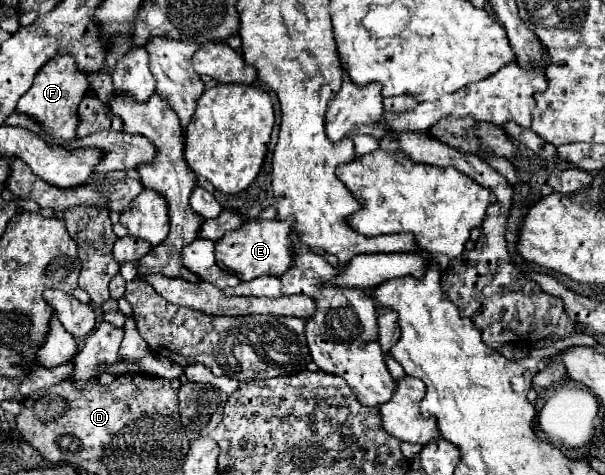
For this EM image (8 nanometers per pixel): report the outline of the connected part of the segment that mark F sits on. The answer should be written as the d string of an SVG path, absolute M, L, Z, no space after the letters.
M60 56L44 64L44 68L36 74L30 90L20 98L16 112L26 114L40 126L38 136L48 146L64 146L76 138L76 108L82 102L84 88L88 88L86 74L76 68L72 56Z

